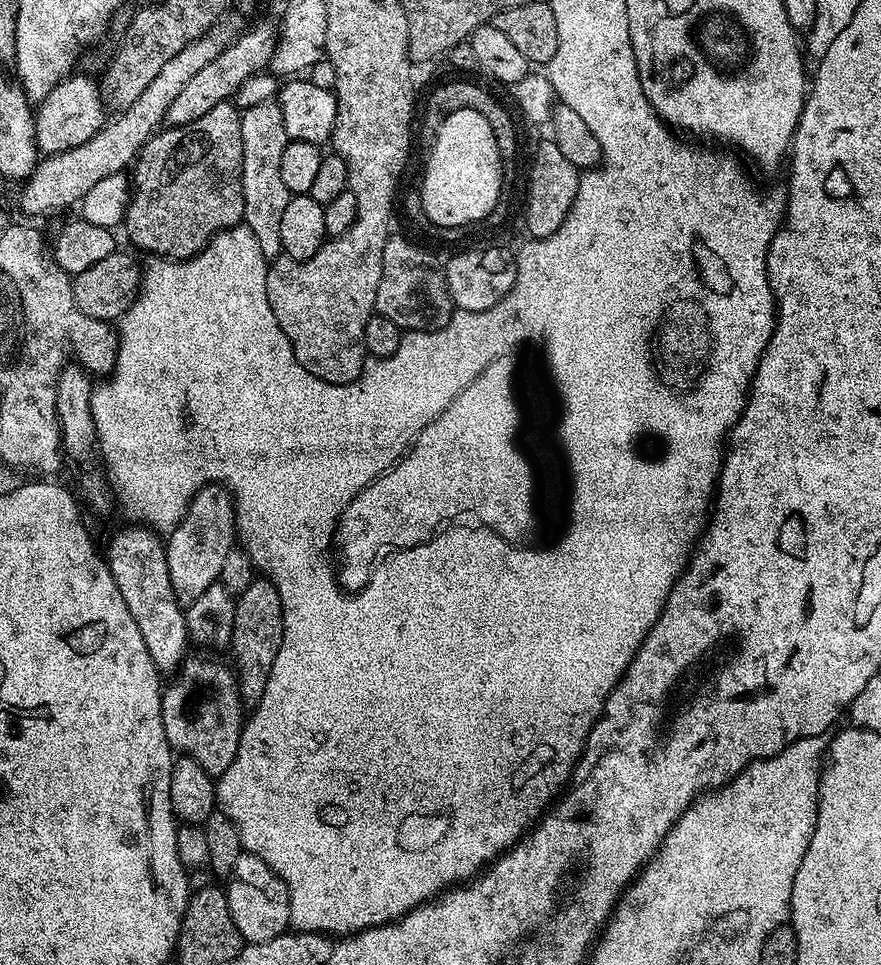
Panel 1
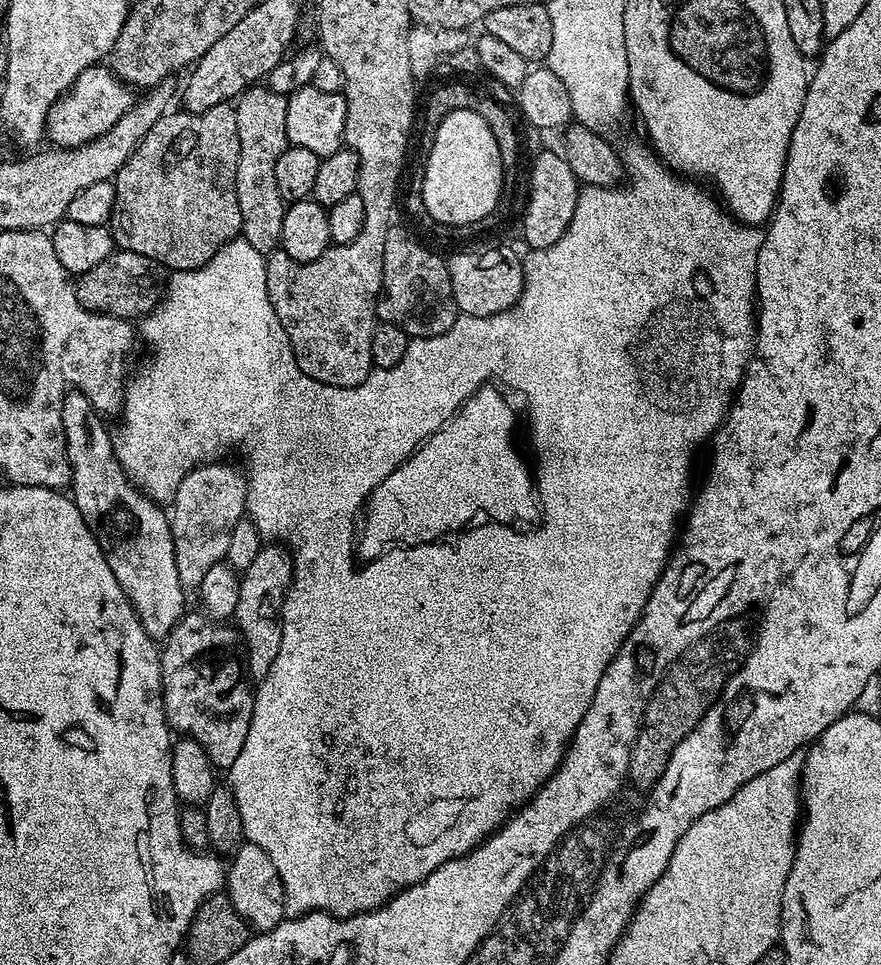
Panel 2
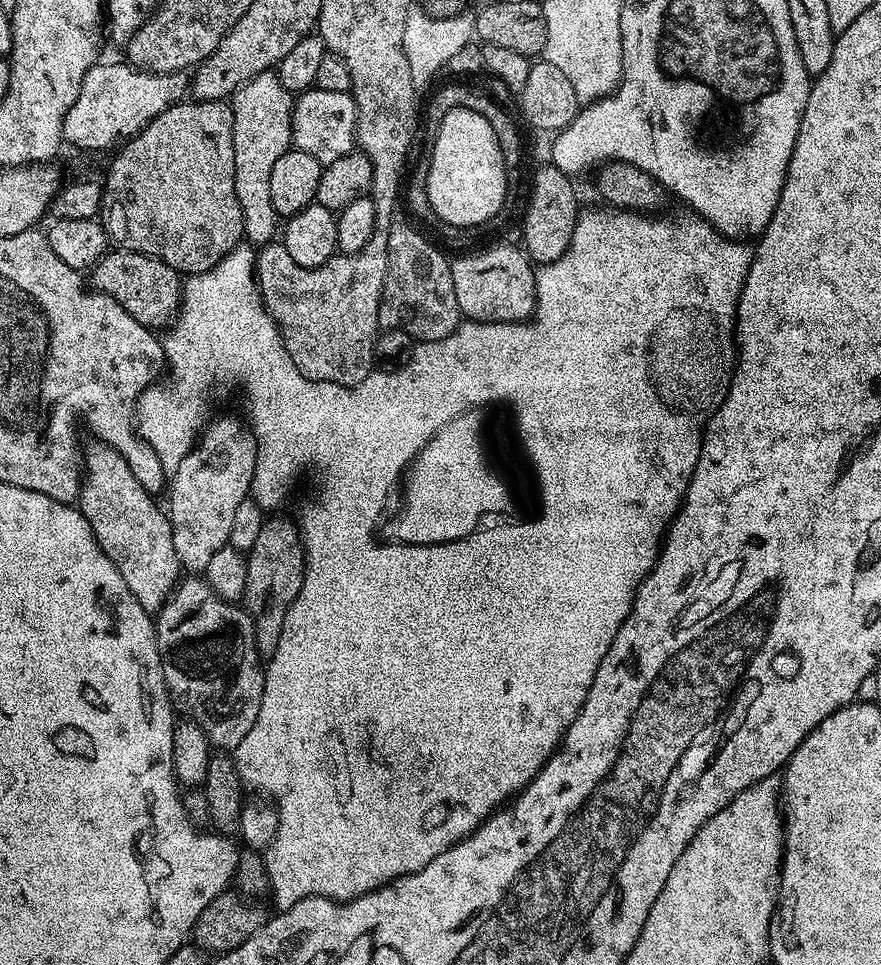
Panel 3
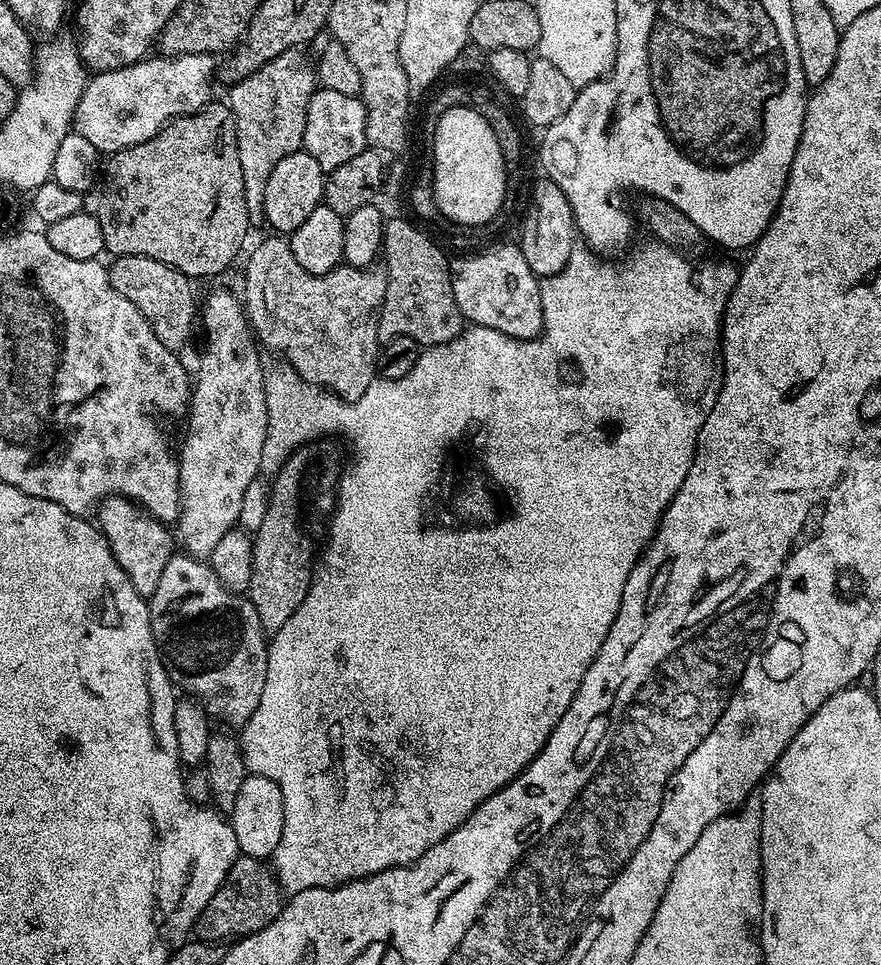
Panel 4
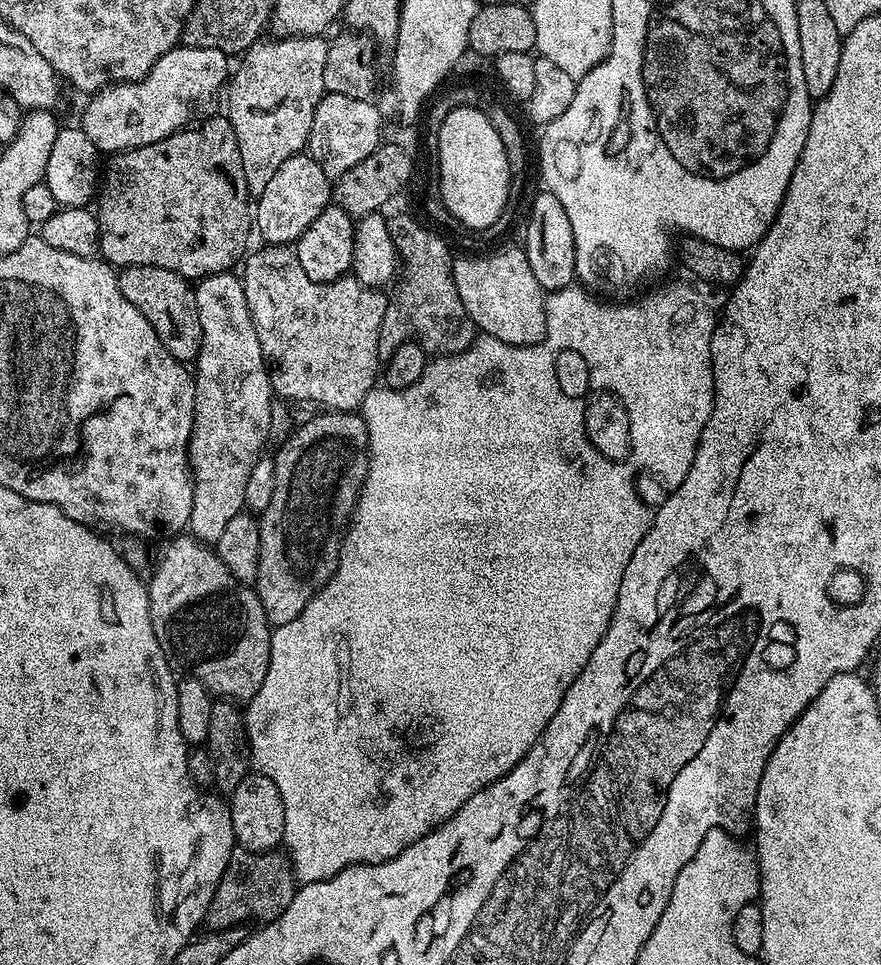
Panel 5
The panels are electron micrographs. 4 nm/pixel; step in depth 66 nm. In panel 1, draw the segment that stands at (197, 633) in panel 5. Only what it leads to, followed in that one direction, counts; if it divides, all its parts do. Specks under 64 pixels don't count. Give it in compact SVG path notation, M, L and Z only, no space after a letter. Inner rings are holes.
M189 655L179 667L179 671L171 677L172 685L163 689L160 705L162 706L162 726L166 730L166 738L177 753L194 758L202 770L213 778L219 778L223 772L230 770L230 762L234 762L234 754L238 754L240 735L246 723L246 705L240 698L240 685L236 683L236 674L231 667L211 660L211 655Z

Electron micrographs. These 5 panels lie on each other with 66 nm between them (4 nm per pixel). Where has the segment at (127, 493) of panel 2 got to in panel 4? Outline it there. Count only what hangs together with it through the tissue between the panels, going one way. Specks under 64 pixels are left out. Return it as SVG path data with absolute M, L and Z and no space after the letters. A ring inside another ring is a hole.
M110 496L105 499L97 509L96 522L107 539L115 561L118 562L122 570L126 571L127 577L130 578L135 590L139 592L140 596L150 598L154 590L157 589L158 581L166 568L166 562L169 561L174 552L174 540L173 537L171 540L168 534L169 529L161 524L159 520L153 519L152 516L144 512L139 505L132 503L131 500L127 500L123 496Z

